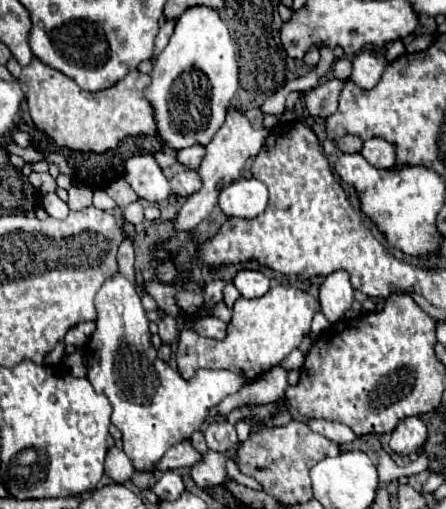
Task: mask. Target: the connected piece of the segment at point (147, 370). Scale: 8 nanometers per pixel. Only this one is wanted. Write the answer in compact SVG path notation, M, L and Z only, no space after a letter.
M120 272L104 282L94 304L98 312L96 330L84 348L88 380L94 392L110 400L114 408L112 424L122 432L124 452L136 470L152 468L172 444L188 440L192 432L200 430L212 406L254 382L244 372L208 368L200 368L192 380L184 380L178 370L158 358L150 342L148 318L140 296Z

